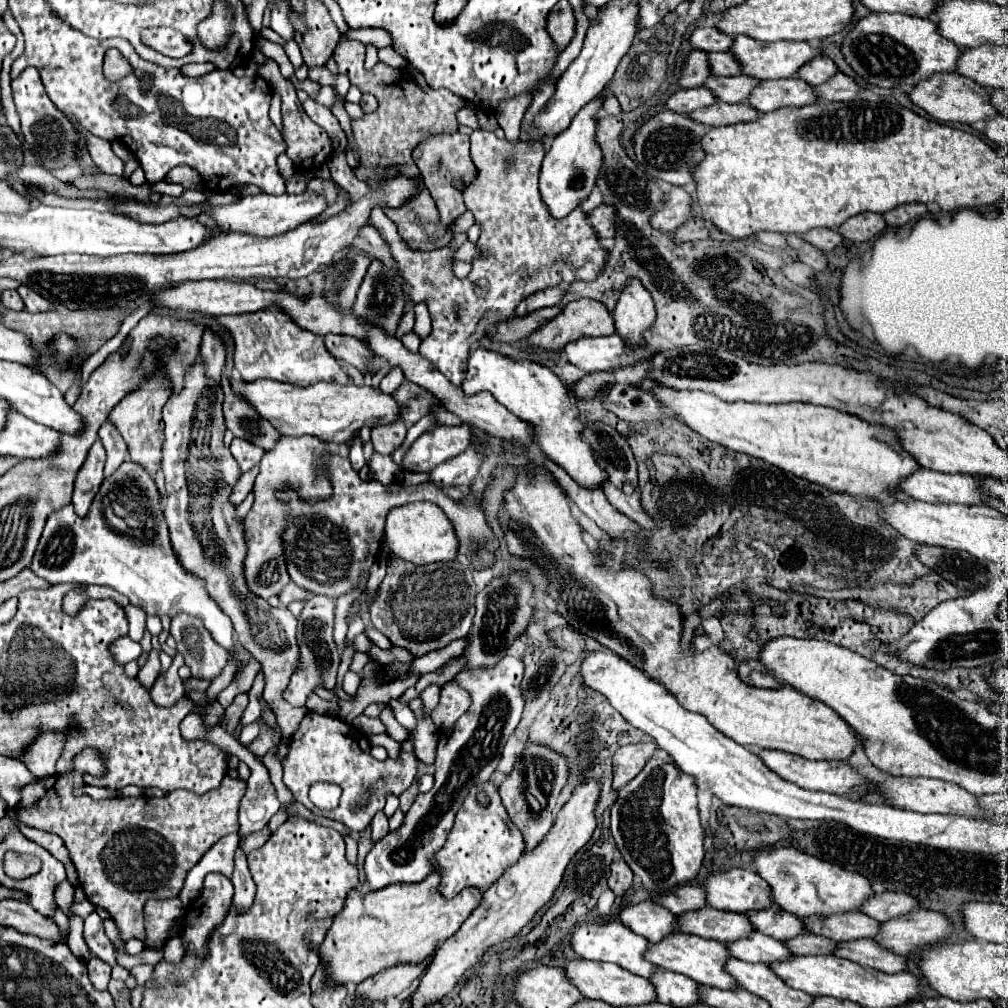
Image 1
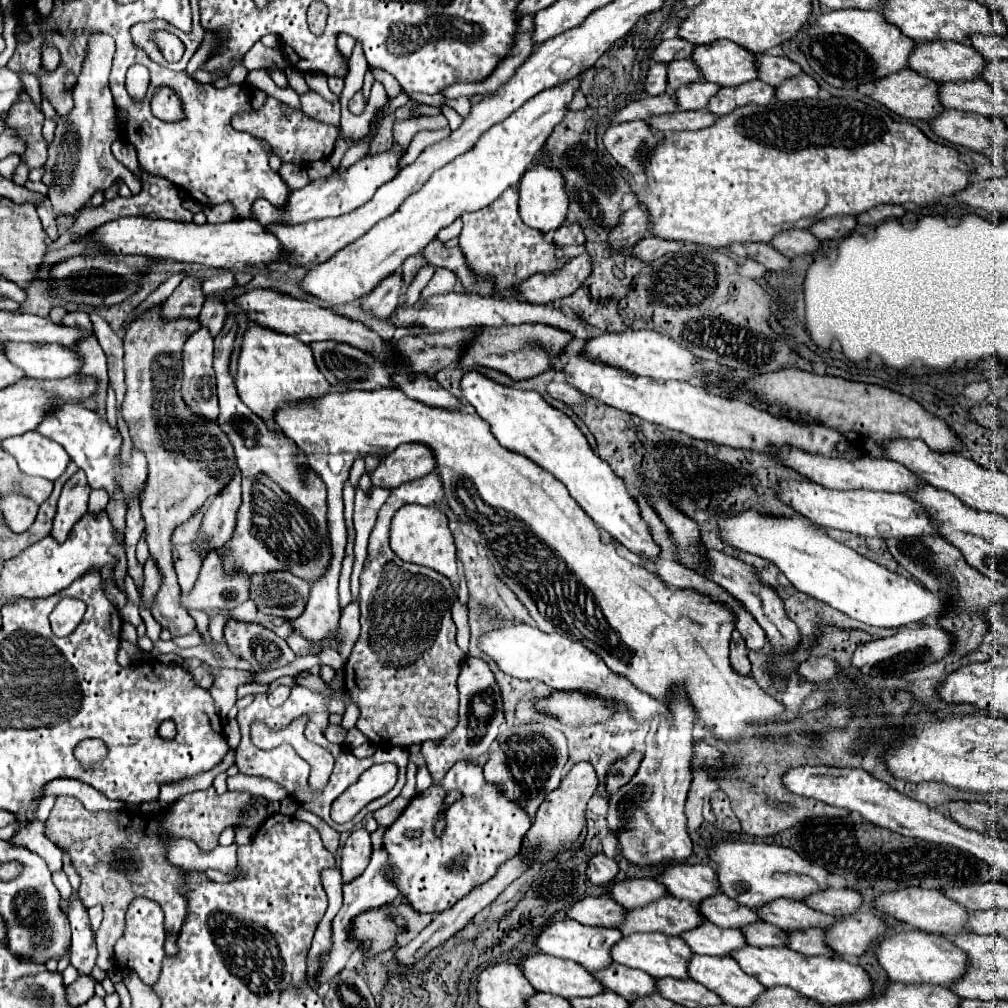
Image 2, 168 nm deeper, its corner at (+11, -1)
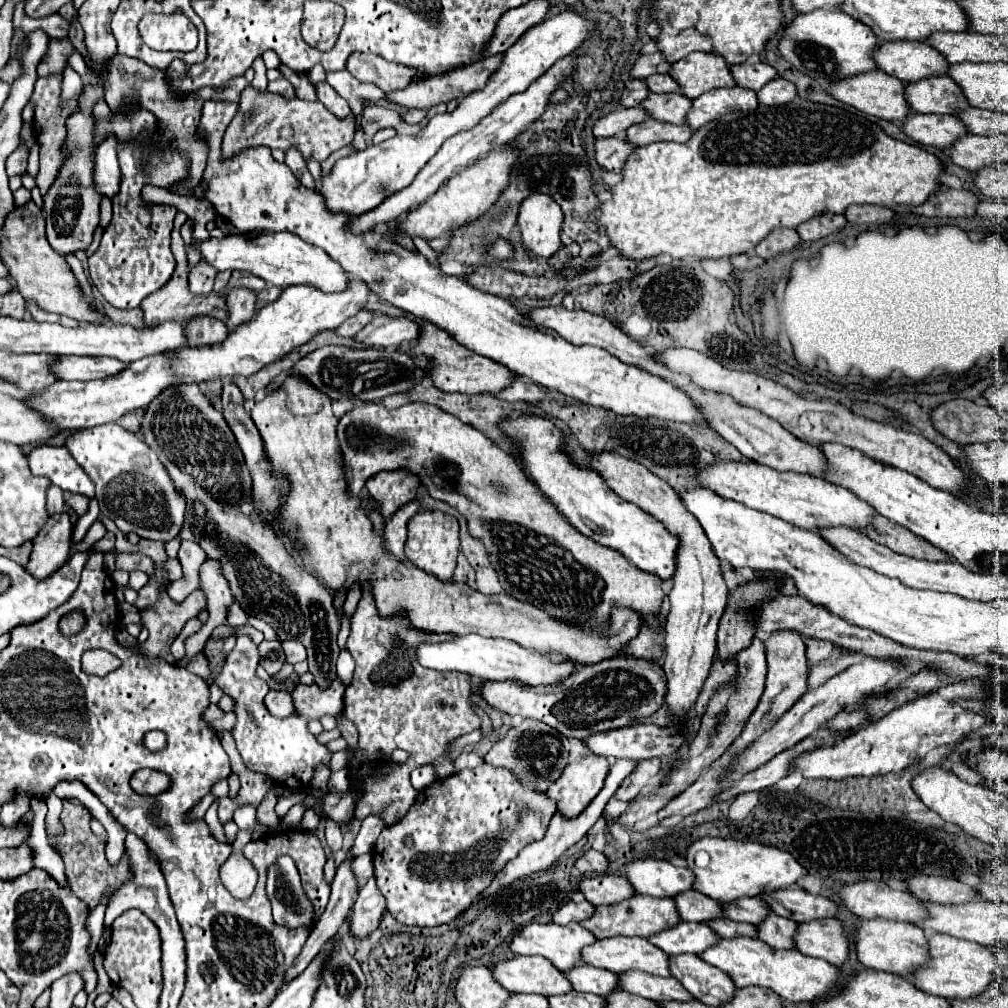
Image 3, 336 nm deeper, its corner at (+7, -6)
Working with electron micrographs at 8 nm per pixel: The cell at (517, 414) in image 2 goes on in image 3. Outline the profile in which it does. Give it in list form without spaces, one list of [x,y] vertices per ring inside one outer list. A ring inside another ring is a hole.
[[[520,416],[504,418],[502,430],[510,434],[516,446],[522,450],[524,470],[530,474],[538,490],[568,518],[568,522],[580,530],[580,534],[592,538],[594,542],[620,552],[634,566],[650,572],[662,580],[668,580],[676,572],[676,550],[680,538],[670,534],[662,522],[652,514],[646,514],[636,504],[618,498],[606,482],[594,470],[580,470],[572,460],[560,450],[564,438],[562,432],[542,416]]]

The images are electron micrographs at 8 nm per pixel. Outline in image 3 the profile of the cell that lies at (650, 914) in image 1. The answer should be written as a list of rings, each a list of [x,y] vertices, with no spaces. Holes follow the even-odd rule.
[[[578,900],[578,902],[566,902],[564,906],[560,906],[560,910],[556,910],[552,914],[552,922],[554,924],[570,924],[570,922],[582,922],[586,918],[590,918],[594,912],[594,906],[586,900]]]

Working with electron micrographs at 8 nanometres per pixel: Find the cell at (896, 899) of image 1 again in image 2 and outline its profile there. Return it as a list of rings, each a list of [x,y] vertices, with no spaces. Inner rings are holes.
[[[826,889],[820,893],[814,893],[806,899],[808,907],[818,909],[822,913],[844,917],[848,913],[856,913],[862,905],[862,895],[852,889]]]

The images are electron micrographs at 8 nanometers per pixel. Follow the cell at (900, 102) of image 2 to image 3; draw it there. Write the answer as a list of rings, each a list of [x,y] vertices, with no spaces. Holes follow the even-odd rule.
[[[880,70],[856,74],[852,78],[846,78],[846,80],[840,80],[840,82],[830,82],[826,92],[832,98],[836,98],[836,100],[840,100],[840,102],[864,112],[864,114],[884,118],[884,120],[890,120],[890,122],[904,120],[904,116],[908,116],[908,112],[910,112],[908,106],[906,106],[906,100],[904,100],[904,82],[900,82],[898,78],[892,78],[888,74],[880,74]]]

